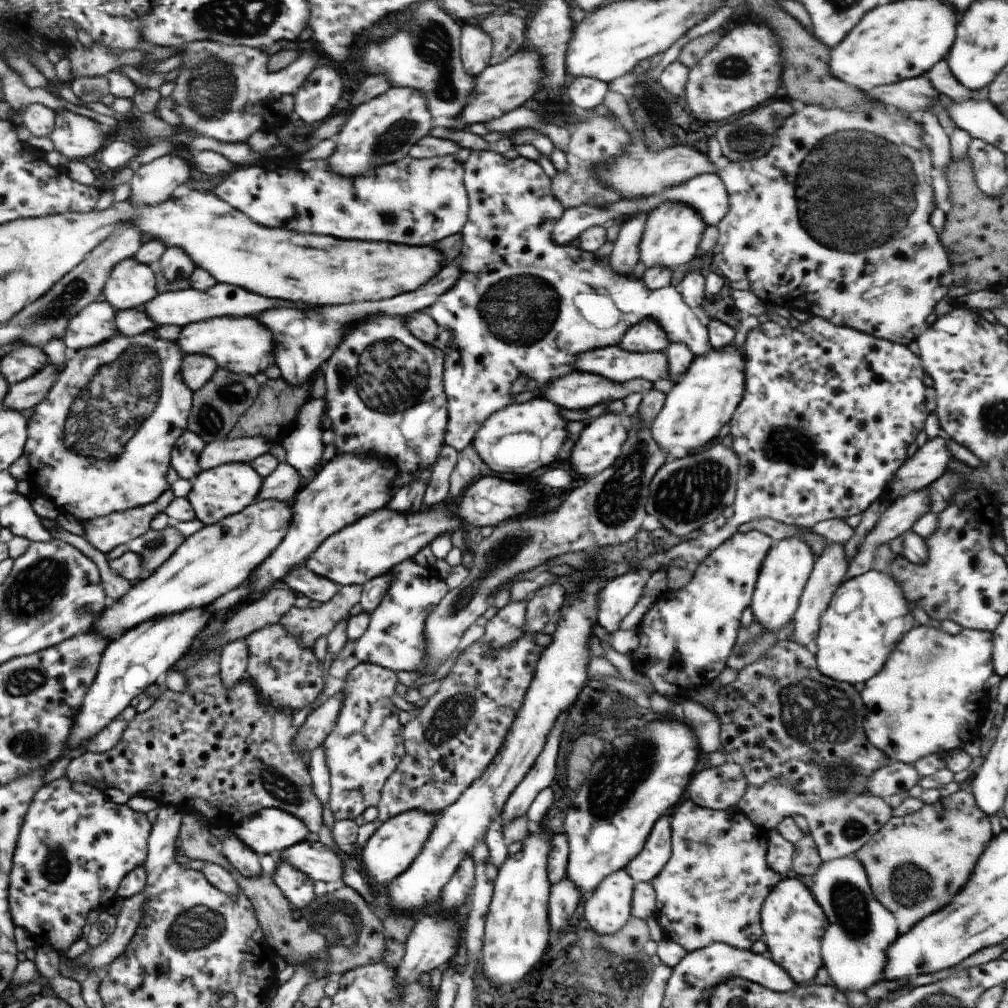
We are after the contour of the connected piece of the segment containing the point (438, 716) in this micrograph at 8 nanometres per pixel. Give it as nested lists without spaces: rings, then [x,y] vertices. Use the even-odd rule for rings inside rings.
[[[552,582],[539,588],[527,600],[522,638],[500,650],[490,650],[488,644],[478,638],[458,656],[452,671],[441,679],[438,692],[429,698],[418,716],[403,726],[406,754],[396,772],[381,788],[377,804],[380,822],[408,810],[440,814],[480,778],[500,752],[534,678],[542,654],[536,644],[536,634],[542,633],[548,621],[556,620],[556,614],[564,606],[564,598],[565,590],[561,584]]]

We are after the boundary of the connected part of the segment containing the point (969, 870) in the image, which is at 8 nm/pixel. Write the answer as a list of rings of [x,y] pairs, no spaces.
[[[963,787],[956,793],[940,797],[934,804],[925,804],[912,814],[890,817],[890,820],[856,852],[856,858],[864,864],[876,900],[896,918],[899,934],[906,934],[928,914],[942,910],[964,888],[994,835],[988,818],[989,816],[978,808],[972,791]]]

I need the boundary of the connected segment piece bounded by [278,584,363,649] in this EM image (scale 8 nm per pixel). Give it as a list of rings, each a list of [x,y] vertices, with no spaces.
[[[358,584],[340,585],[338,594],[321,606],[298,608],[294,605],[278,623],[288,630],[288,634],[294,634],[300,642],[314,649],[319,637],[328,636],[338,622],[349,619],[352,606],[360,602],[362,589],[363,585]]]

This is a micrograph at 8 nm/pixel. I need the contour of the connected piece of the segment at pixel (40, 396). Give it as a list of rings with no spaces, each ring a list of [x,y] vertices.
[[[51,362],[31,378],[10,385],[2,406],[24,414],[46,399],[52,386],[57,382],[58,368]]]

